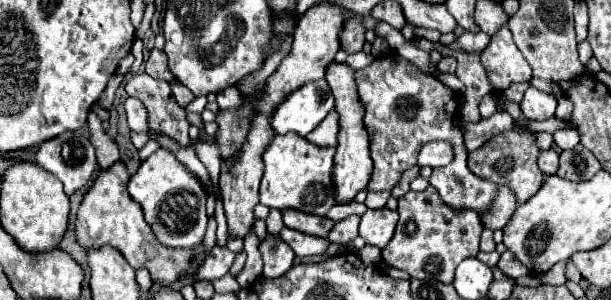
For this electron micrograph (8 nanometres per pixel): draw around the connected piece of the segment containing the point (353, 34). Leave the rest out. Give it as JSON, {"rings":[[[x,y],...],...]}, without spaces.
{"rings":[[[354,16],[344,28],[342,28],[342,50],[348,54],[360,52],[364,46],[364,28],[360,24],[362,16]]]}

